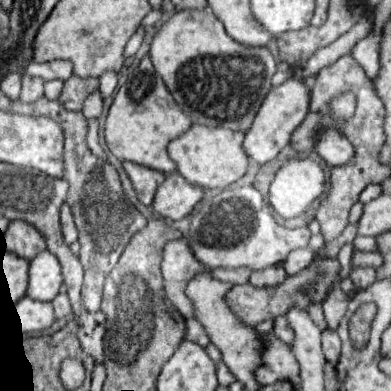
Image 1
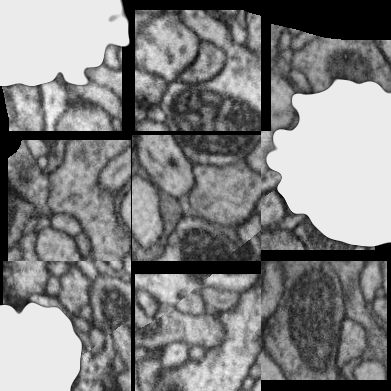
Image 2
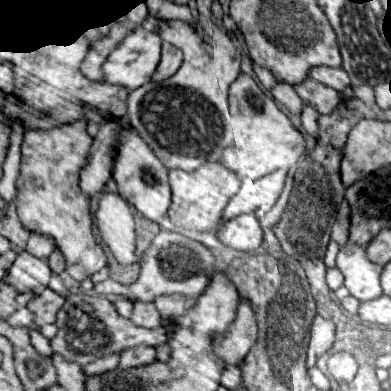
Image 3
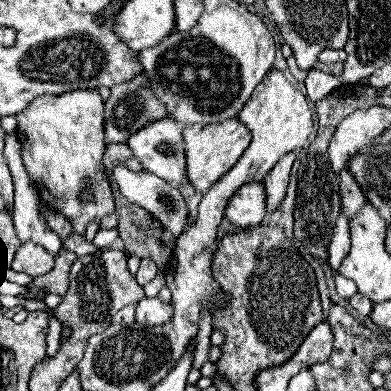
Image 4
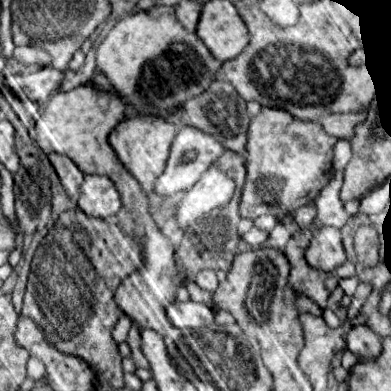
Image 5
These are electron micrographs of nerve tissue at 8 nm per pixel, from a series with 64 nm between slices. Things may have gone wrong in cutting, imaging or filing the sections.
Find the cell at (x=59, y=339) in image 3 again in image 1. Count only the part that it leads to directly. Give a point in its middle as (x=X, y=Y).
(x=254, y=305)

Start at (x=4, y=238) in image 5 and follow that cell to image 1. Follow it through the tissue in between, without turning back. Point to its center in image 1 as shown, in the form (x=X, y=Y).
(x=44, y=278)

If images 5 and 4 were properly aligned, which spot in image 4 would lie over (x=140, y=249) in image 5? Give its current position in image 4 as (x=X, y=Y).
(x=205, y=249)

